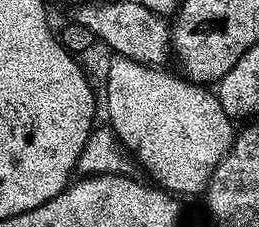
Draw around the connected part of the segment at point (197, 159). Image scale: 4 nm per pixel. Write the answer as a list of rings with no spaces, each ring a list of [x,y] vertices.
[[[115,56],[112,61],[107,68],[107,116],[111,119],[108,120],[109,127],[119,135],[119,140],[126,145],[132,157],[138,163],[140,160],[166,191],[180,197],[191,196],[194,192],[202,193],[219,163],[227,157],[236,137],[234,131],[223,128],[225,115],[218,95],[204,85],[192,84],[182,75],[163,72],[167,70],[159,66],[142,64],[124,56]]]

